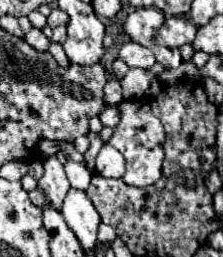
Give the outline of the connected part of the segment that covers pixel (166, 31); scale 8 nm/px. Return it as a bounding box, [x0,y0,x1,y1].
[154,16,196,48]

